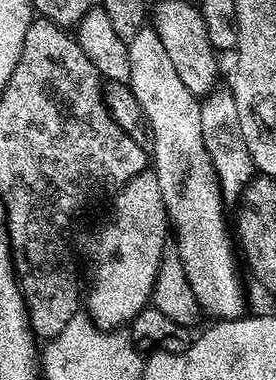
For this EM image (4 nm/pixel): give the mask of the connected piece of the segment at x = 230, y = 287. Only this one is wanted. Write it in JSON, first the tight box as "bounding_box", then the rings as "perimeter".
{"bounding_box":[127,25,247,321],"perimeter":[[[146,25],[141,28],[138,35],[135,35],[135,38],[129,41],[128,43],[128,58],[131,62],[131,75],[129,76],[129,80],[127,82],[129,88],[132,93],[136,97],[136,101],[139,103],[141,109],[144,112],[146,117],[146,124],[150,130],[151,142],[153,141],[153,149],[151,145],[151,157],[152,157],[152,166],[153,163],[153,172],[156,177],[159,179],[159,189],[163,194],[163,201],[165,207],[166,218],[170,223],[170,226],[175,229],[173,231],[174,238],[177,239],[180,251],[180,257],[183,261],[183,267],[185,269],[185,273],[187,273],[187,279],[189,279],[189,283],[191,283],[191,287],[193,288],[193,294],[195,295],[200,310],[205,314],[209,315],[212,320],[220,320],[220,321],[233,321],[235,318],[239,318],[246,314],[247,303],[245,301],[245,291],[243,289],[243,285],[241,283],[241,279],[239,277],[239,271],[237,269],[237,259],[235,257],[235,253],[233,251],[233,245],[231,243],[231,235],[229,233],[229,227],[227,225],[227,219],[225,217],[225,200],[222,195],[221,185],[218,183],[218,175],[214,169],[214,164],[211,163],[210,153],[206,149],[206,143],[203,139],[203,129],[202,129],[202,111],[203,105],[200,101],[200,98],[197,98],[193,92],[189,91],[186,86],[184,86],[182,80],[180,80],[180,76],[176,73],[176,68],[172,64],[172,58],[168,57],[167,50],[164,49],[163,43],[159,38],[158,33],[151,25]]]}

